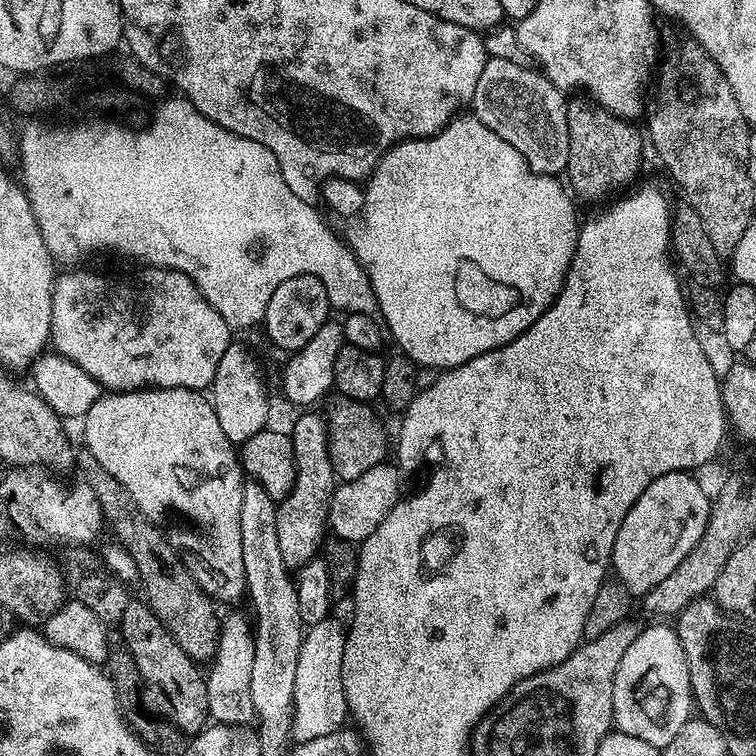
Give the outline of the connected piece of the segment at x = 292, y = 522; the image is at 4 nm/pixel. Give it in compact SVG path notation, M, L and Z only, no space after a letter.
M312 410L305 416L296 420L296 425L290 428L290 435L293 446L293 462L296 466L296 478L293 482L292 491L287 499L279 501L276 509L276 534L278 550L282 556L282 562L289 570L297 570L307 564L317 555L320 548L320 535L326 532L326 505L332 495L334 487L334 473L330 459L329 431L326 427L326 420L323 415L315 416Z

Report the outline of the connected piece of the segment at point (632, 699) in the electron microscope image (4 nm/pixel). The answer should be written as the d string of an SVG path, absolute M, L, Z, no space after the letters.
M656 622L629 639L612 678L612 718L615 727L663 750L693 715L694 701L686 658L675 627Z

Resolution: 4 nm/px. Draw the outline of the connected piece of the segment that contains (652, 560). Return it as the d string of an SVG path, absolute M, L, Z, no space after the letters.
M667 472L656 476L640 494L636 501L629 506L618 526L618 532L614 538L610 555L610 568L615 579L629 593L643 594L656 588L658 582L662 582L668 575L684 561L691 552L695 552L696 543L704 537L706 524L701 517L707 513L710 507L709 497L704 497L700 484L695 480L695 475L683 472Z

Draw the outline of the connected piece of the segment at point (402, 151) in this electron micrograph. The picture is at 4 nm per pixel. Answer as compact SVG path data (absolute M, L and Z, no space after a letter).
M471 114L452 116L434 136L399 141L377 159L374 171L366 184L364 202L368 206L384 205L381 206L380 212L363 217L364 240L351 245L350 252L354 260L364 267L363 275L372 288L378 316L387 335L392 335L393 342L400 347L397 349L407 356L413 365L420 367L421 364L424 368L436 368L435 370L456 368L470 358L489 352L491 348L498 348L501 344L508 343L513 336L525 332L548 307L560 290L574 251L574 237L578 232L578 219L576 220L575 214L572 213L572 204L564 197L564 192L556 180L559 179L555 175L533 172L522 158L522 154L514 150L514 146L498 138L494 130L487 128L480 119Z

